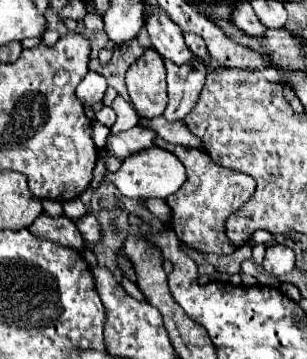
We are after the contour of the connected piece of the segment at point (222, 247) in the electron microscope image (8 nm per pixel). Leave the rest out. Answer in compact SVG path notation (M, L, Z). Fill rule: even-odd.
M155 138L153 144L175 154L187 170L185 186L181 186L179 192L175 192L173 196L167 198L167 204L173 212L173 228L175 228L179 240L185 246L189 246L197 252L203 252L203 254L231 254L235 250L235 246L231 246L231 242L227 240L227 236L223 232L223 222L227 220L229 214L239 210L251 198L251 194L255 192L255 180L247 174L233 172L233 170L213 164L213 160L201 148L169 144L161 138Z

